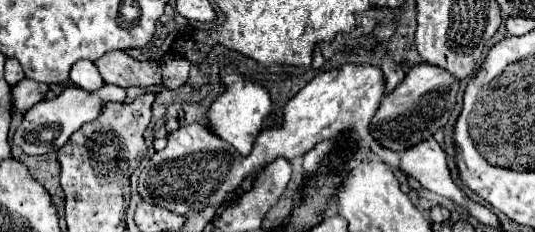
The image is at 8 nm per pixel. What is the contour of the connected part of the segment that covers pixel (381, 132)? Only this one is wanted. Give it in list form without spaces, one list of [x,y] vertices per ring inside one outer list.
[[[419,63],[411,67],[405,79],[389,95],[381,99],[381,105],[369,123],[371,135],[385,149],[397,153],[407,151],[409,147],[429,139],[437,129],[443,129],[447,125],[455,107],[457,89],[459,81],[439,67],[433,67],[429,63]]]

